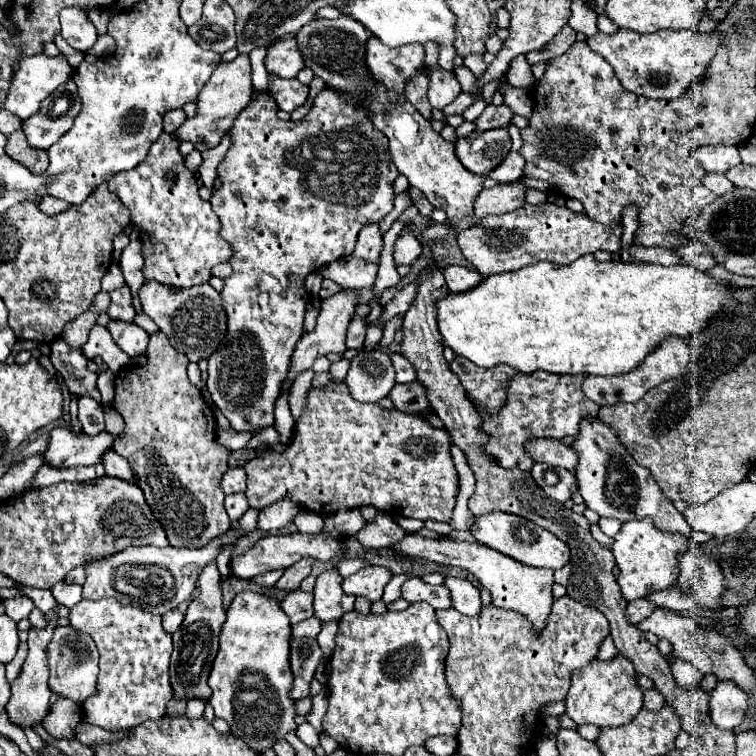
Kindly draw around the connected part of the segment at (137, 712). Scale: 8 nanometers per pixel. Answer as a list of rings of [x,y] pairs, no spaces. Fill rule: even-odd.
[[[113,597],[91,603],[89,607],[93,609],[87,611],[83,603],[77,603],[69,609],[69,625],[89,633],[101,653],[95,695],[87,697],[81,705],[85,721],[107,731],[125,731],[145,721],[161,719],[171,699],[169,657],[173,649],[171,635],[161,627],[161,615],[121,605]],[[85,613],[91,613],[89,621]]]

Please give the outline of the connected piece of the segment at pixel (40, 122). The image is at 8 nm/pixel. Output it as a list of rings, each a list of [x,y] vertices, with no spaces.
[[[73,81],[61,85],[43,101],[35,117],[23,121],[23,133],[27,143],[35,149],[49,149],[67,129],[71,129],[73,119],[79,115],[81,101],[79,95],[73,95]]]

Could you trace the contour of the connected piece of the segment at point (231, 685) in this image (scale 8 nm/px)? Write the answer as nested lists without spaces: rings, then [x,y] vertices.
[[[251,591],[239,593],[231,607],[227,609],[227,621],[223,623],[221,635],[219,635],[219,653],[213,661],[213,669],[209,675],[209,687],[213,691],[209,703],[215,709],[215,717],[221,717],[229,723],[231,735],[247,741],[251,749],[255,749],[259,755],[263,755],[267,749],[275,745],[275,741],[285,739],[287,733],[295,731],[295,703],[289,697],[293,675],[289,667],[289,639],[291,639],[291,623],[287,615],[279,609],[279,603],[257,595]]]

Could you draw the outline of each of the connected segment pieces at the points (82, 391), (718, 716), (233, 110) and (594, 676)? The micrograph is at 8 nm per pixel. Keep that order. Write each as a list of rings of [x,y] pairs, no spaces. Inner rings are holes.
[[[63,339],[51,343],[51,363],[61,373],[65,385],[75,395],[89,395],[101,401],[101,393],[97,389],[97,375],[87,369],[87,359],[79,349],[69,347]]]
[[[721,681],[709,695],[709,717],[719,729],[733,729],[743,721],[747,701],[747,693],[733,681]]]
[[[239,53],[237,59],[233,61],[221,61],[217,65],[217,69],[213,71],[209,83],[203,87],[203,91],[199,93],[199,101],[197,101],[197,109],[199,115],[187,119],[177,131],[175,135],[181,141],[191,141],[195,145],[195,149],[205,151],[215,147],[221,137],[233,127],[235,117],[247,107],[247,103],[251,101],[251,65],[249,65],[249,55]]]
[[[619,655],[611,661],[591,661],[583,669],[577,669],[571,677],[571,689],[565,699],[567,715],[577,725],[599,725],[599,727],[617,727],[627,725],[643,707],[643,691],[635,681],[637,673],[633,663]]]

